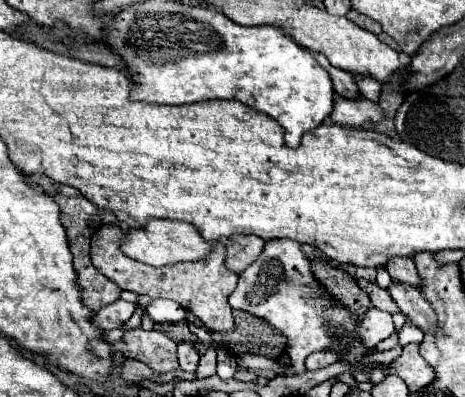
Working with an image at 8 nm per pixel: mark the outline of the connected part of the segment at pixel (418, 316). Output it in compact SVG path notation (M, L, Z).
M390 283L388 293L396 301L402 313L406 313L422 331L432 331L436 327L436 315L430 303L422 297L420 289L406 287L402 283Z

